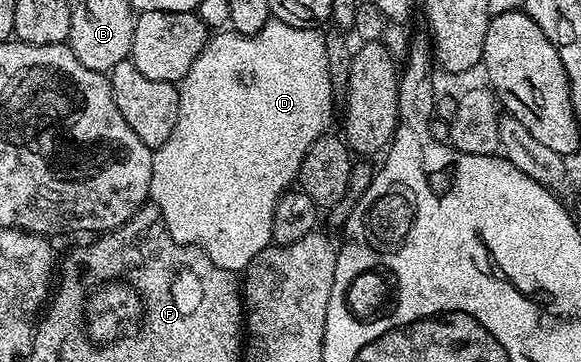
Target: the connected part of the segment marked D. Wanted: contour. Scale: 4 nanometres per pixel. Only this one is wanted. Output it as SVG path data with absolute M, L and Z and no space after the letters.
M272 18L255 35L240 35L234 29L223 29L212 34L206 47L193 61L189 73L178 84L179 88L179 120L173 125L173 133L169 133L169 141L165 145L154 148L153 177L151 178L150 202L158 207L163 224L169 229L173 241L188 243L191 247L199 247L217 265L226 271L246 272L265 248L272 246L273 217L279 199L292 190L299 178L301 161L305 153L322 135L328 134L331 114L335 111L337 96L330 87L329 68L325 55L326 37L322 30L314 27L294 27L285 25L279 19Z

